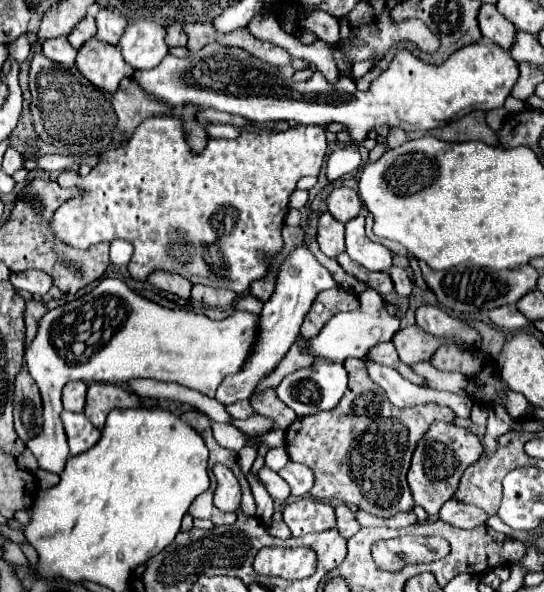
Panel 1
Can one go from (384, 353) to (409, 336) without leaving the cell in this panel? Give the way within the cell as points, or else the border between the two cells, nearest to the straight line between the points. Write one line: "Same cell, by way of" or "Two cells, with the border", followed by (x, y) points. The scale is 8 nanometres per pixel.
Two cells, with the border (391, 341), (394, 344), (394, 347), (396, 347), (397, 356), (400, 356), (400, 359), (406, 365), (410, 366)

